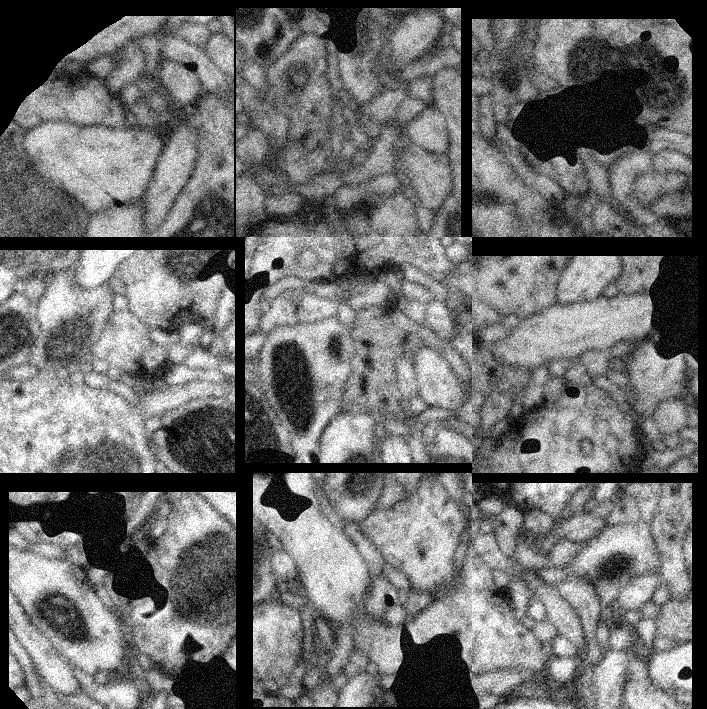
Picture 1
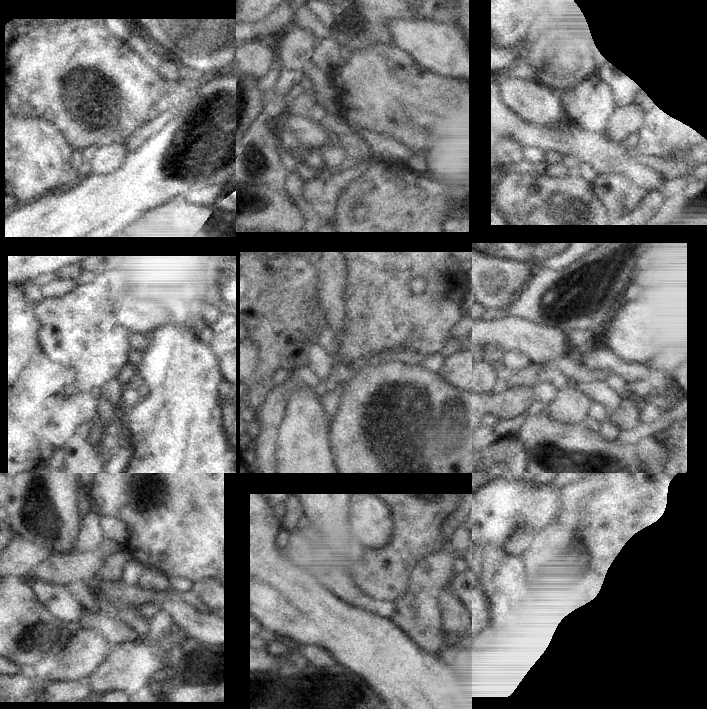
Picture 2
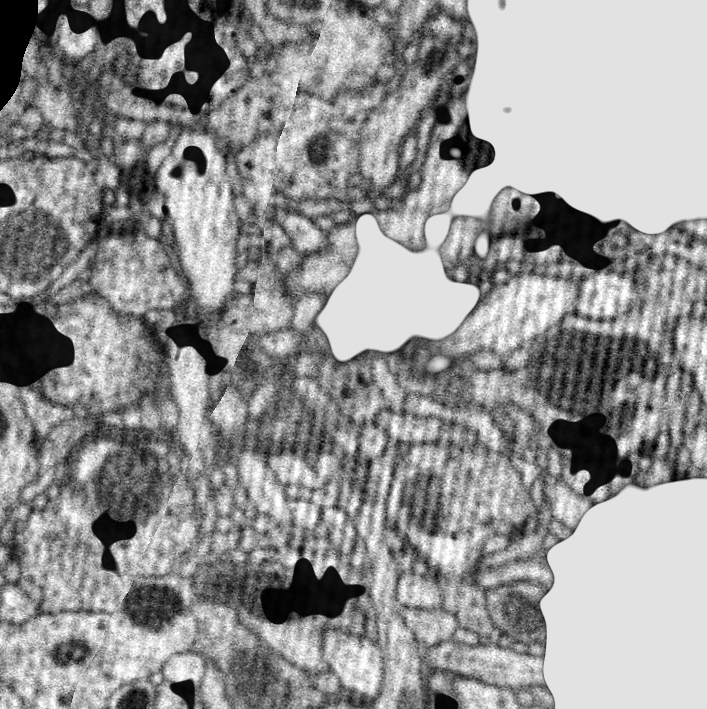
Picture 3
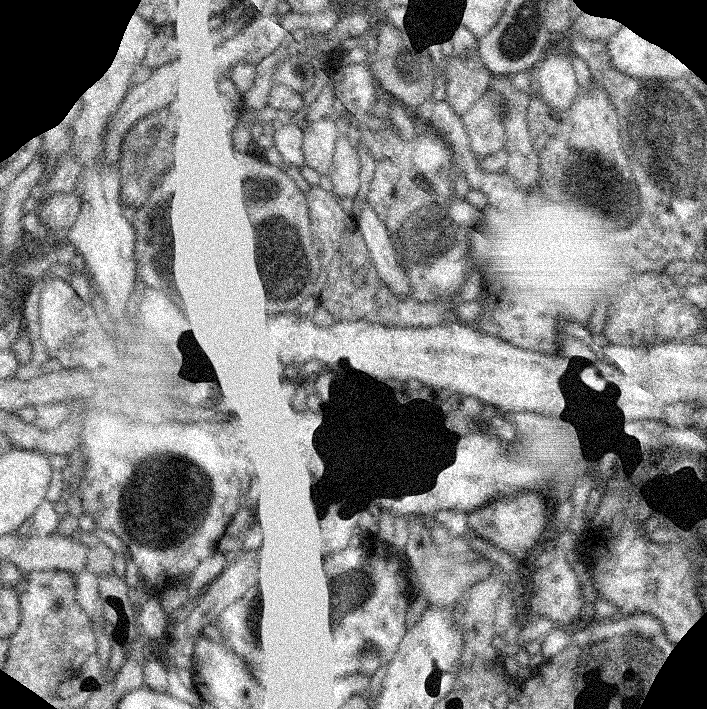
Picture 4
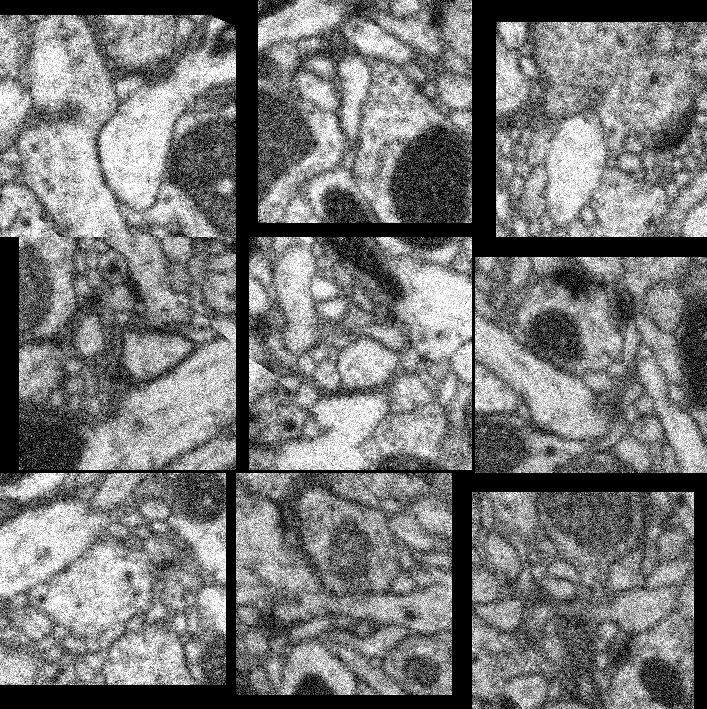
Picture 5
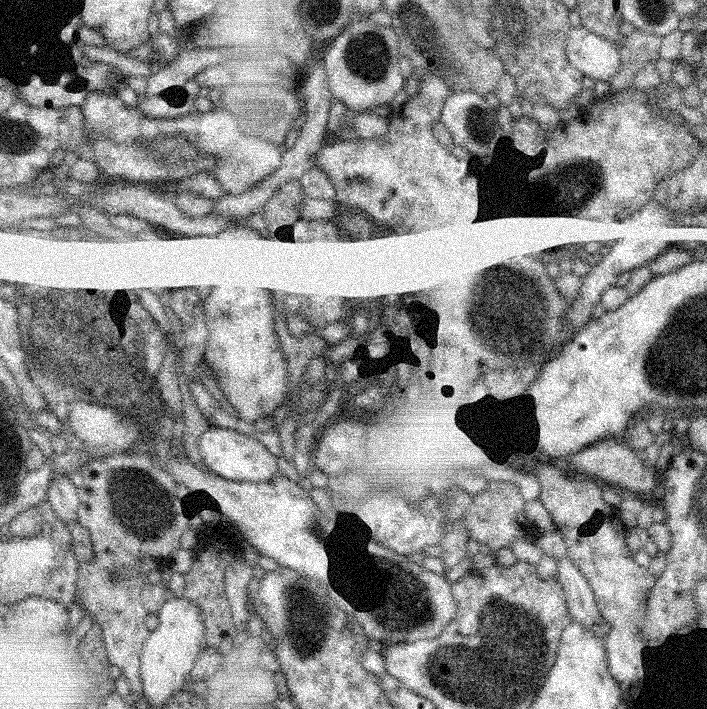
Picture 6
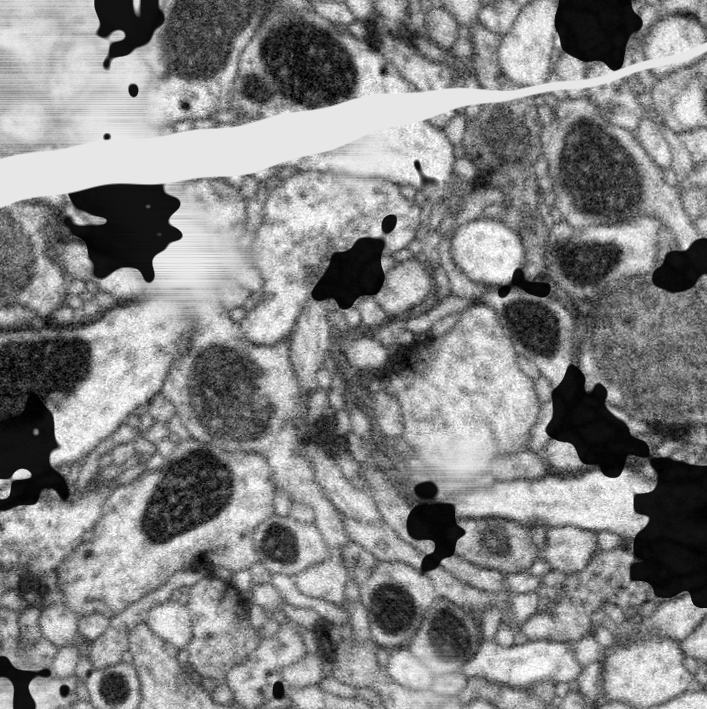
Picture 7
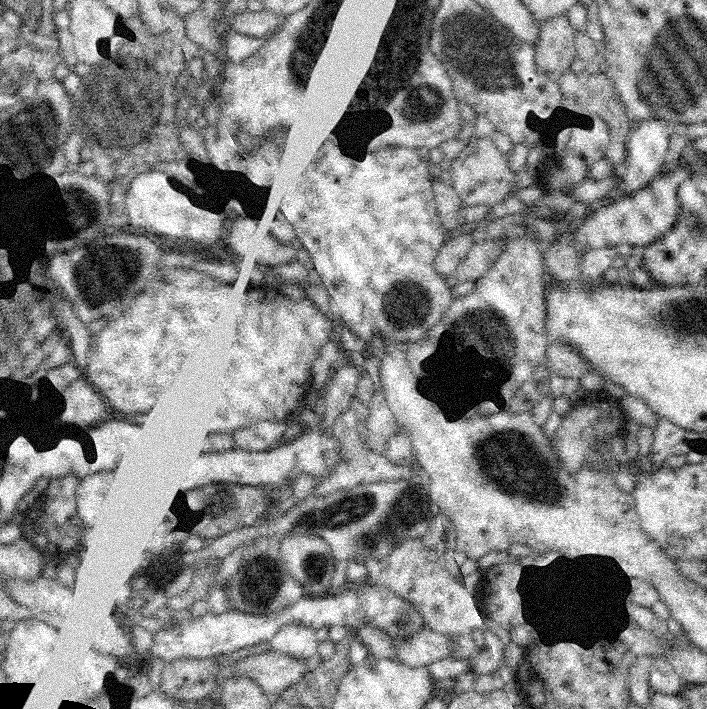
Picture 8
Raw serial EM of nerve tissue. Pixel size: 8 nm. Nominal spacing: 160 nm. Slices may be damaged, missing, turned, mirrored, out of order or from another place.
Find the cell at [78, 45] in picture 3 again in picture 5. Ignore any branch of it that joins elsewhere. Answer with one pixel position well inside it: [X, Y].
[3, 111]

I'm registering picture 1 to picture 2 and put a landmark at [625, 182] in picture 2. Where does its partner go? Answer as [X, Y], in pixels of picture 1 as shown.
[261, 34]

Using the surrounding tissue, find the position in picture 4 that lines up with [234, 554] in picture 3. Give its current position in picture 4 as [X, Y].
[633, 261]

